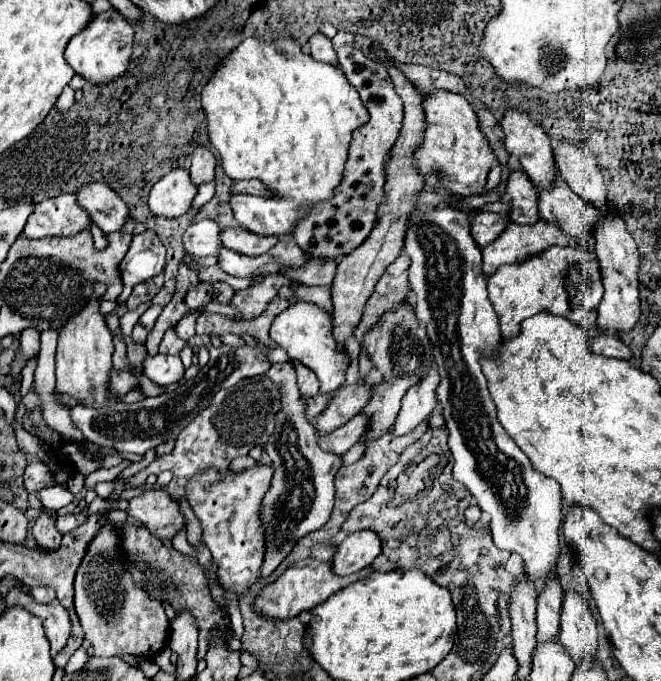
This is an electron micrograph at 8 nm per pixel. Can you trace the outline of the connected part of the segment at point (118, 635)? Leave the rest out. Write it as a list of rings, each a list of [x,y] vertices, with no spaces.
[[[104,524],[80,564],[74,582],[76,614],[96,656],[156,654],[164,648],[164,638],[168,638],[168,616],[160,602],[148,598],[144,590],[136,588],[132,576],[124,570],[124,558],[120,558],[116,544],[118,538],[114,536],[116,524]]]

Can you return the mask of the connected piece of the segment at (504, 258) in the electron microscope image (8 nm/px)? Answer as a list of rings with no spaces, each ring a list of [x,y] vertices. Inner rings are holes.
[[[510,220],[500,238],[482,250],[482,270],[490,278],[502,264],[518,264],[550,246],[568,244],[568,236],[556,224],[540,220],[534,226],[520,226]]]

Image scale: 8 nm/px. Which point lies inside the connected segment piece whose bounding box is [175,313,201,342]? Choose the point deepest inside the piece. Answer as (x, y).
(185, 329)

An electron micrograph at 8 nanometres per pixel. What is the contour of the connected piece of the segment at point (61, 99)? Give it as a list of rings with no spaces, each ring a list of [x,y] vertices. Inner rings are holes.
[[[66,86],[62,90],[61,95],[58,97],[58,100],[56,101],[55,107],[58,108],[58,110],[68,110],[68,107],[73,104],[74,100],[74,90],[70,88],[70,86]]]

